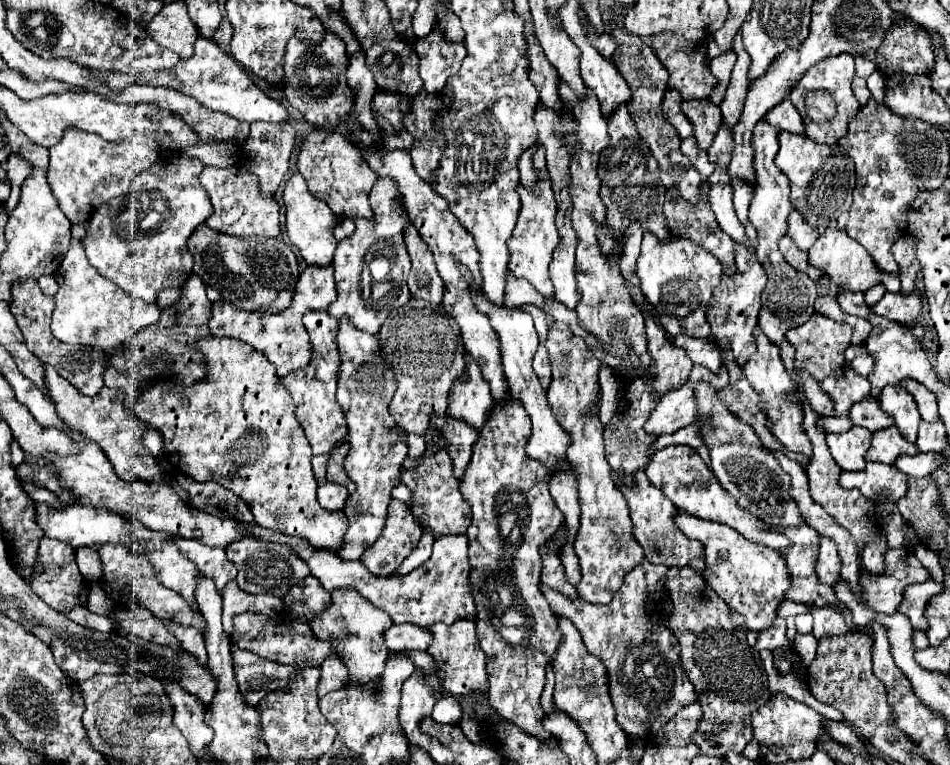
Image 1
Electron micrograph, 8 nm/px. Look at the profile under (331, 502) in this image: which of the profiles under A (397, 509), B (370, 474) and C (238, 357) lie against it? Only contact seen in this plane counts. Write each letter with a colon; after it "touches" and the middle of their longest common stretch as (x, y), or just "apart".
A: apart
B: touches (345, 502)
C: touches (321, 504)

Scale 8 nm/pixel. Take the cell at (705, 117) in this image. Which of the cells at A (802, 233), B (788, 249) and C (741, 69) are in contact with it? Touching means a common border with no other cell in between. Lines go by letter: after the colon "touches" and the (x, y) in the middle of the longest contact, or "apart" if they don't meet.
A: apart
B: apart
C: touches (721, 114)

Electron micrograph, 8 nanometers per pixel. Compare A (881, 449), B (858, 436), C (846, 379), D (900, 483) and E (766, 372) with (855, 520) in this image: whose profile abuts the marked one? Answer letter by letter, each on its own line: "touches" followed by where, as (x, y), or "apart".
A: apart
B: touches (831, 454)
C: touches (820, 427)
D: touches (855, 488)
E: touches (805, 433)

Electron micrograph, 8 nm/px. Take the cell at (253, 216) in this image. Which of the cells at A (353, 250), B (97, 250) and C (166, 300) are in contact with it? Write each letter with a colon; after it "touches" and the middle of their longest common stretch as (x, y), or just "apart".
A: apart
B: touches (206, 192)
C: apart

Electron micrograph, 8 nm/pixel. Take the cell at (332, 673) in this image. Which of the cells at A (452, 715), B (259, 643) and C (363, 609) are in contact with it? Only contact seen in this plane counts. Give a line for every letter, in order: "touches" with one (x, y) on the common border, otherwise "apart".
A: apart
B: touches (327, 658)
C: touches (346, 668)

